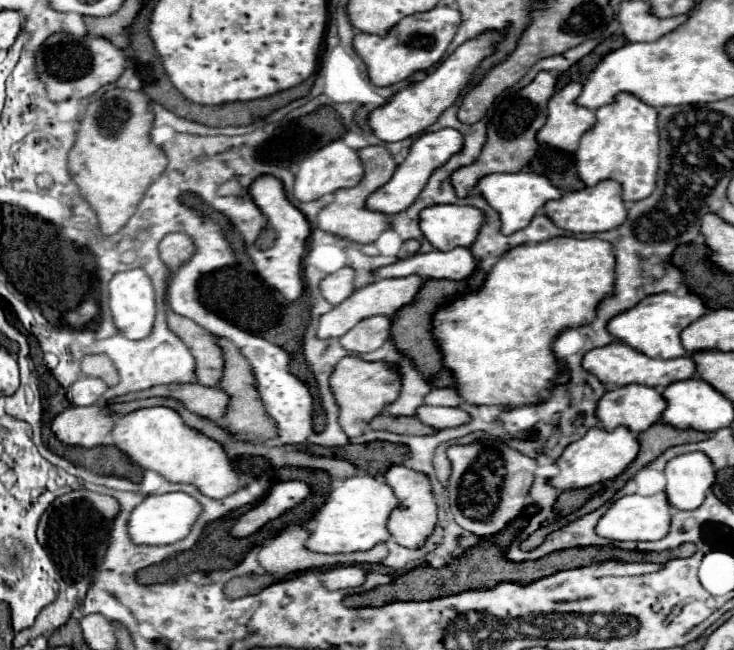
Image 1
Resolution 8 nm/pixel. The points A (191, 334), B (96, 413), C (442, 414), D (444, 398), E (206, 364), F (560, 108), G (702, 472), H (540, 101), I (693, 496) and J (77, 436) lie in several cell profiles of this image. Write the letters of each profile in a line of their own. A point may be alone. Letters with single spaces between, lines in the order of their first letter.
A E
B J
C
D
F
G I
H

